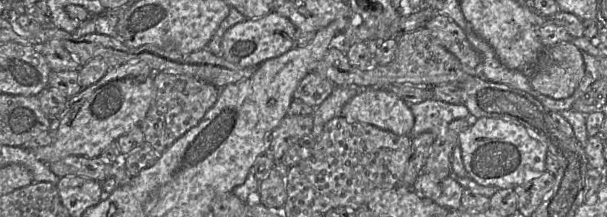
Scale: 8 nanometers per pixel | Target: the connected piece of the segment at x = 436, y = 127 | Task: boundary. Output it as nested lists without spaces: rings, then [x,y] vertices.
[[[436,98],[412,104],[410,108],[415,120],[410,133],[412,138],[423,132],[430,132],[436,137],[444,132],[453,120],[471,115],[465,104],[452,104]]]

